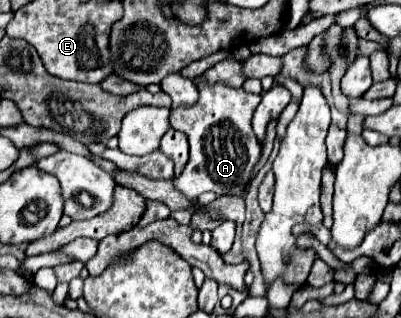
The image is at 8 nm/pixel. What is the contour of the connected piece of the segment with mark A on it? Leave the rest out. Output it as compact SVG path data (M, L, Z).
M194 77L200 97L194 105L180 105L170 111L170 127L188 137L190 159L178 179L172 179L176 189L196 203L200 193L214 191L216 195L240 197L250 183L252 171L260 161L260 143L252 135L252 115L260 103L260 95L234 89L224 83L210 85L206 79Z

